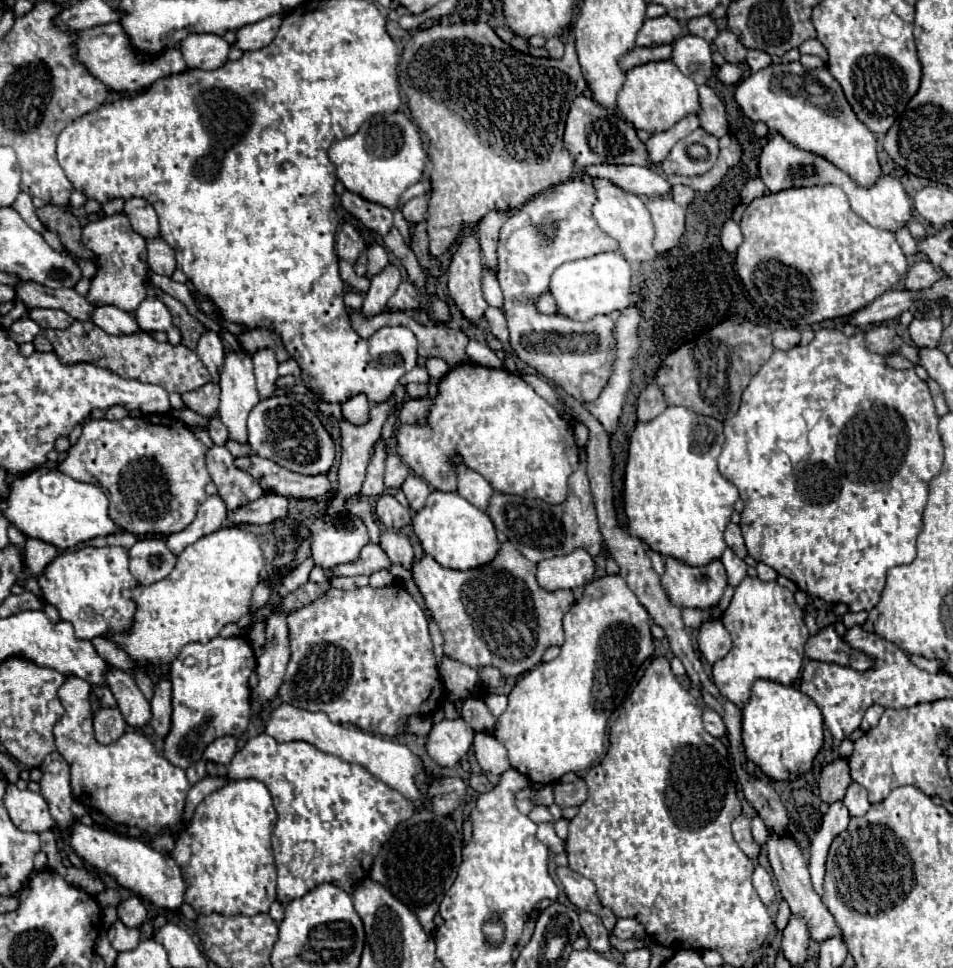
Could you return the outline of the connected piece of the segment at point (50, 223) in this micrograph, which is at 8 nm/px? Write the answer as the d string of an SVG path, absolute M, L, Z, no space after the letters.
M43 206L37 210L41 222L45 224L45 228L49 230L57 230L65 250L69 254L73 254L75 258L85 258L85 260L91 260L95 262L95 254L85 248L85 244L81 242L81 224L79 220L69 212L69 208L61 208L61 206Z

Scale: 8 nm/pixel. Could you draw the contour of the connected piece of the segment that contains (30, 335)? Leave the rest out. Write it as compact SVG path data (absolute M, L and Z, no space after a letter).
M23 316L17 322L13 322L7 332L17 344L23 344L23 342L31 342L41 332L41 328L29 316Z

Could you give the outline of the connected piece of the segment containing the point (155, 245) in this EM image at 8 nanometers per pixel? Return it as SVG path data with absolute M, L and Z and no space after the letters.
M147 238L147 264L153 272L171 276L175 272L175 252L173 248L161 238Z

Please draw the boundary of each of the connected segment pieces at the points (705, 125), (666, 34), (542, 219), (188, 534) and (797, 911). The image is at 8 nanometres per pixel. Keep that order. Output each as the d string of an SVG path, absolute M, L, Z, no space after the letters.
M699 86L699 96L701 96L701 128L717 138L727 134L727 112L723 102L717 98L717 94L709 86Z
M671 16L647 18L637 34L637 46L655 46L655 44L673 44L681 34L679 20Z
M587 176L537 194L507 218L497 248L497 280L505 296L501 310L509 324L511 348L523 362L533 366L547 380L563 386L565 392L581 402L593 402L609 378L609 366L613 366L617 348L613 338L615 322L609 316L595 316L581 326L577 320L565 316L539 314L535 310L535 300L547 290L549 278L557 266L617 250L617 242L593 222L593 198L593 184Z
M209 496L197 510L197 516L195 520L185 528L181 530L179 534L169 534L165 544L167 548L177 556L181 554L189 544L197 542L201 536L207 536L207 534L213 534L215 530L219 530L223 526L227 518L227 508L225 508L225 502L221 502L219 496Z
M769 834L767 848L769 848L769 862L771 862L771 868L773 868L773 874L779 882L779 890L781 890L785 902L791 908L791 914L799 916L807 922L809 934L815 942L825 942L829 938L841 938L841 930L835 924L835 918L829 914L821 896L813 890L813 884L811 884L811 878L809 878L809 868L807 868L807 862L805 862L805 856L803 856L799 844L791 836Z

